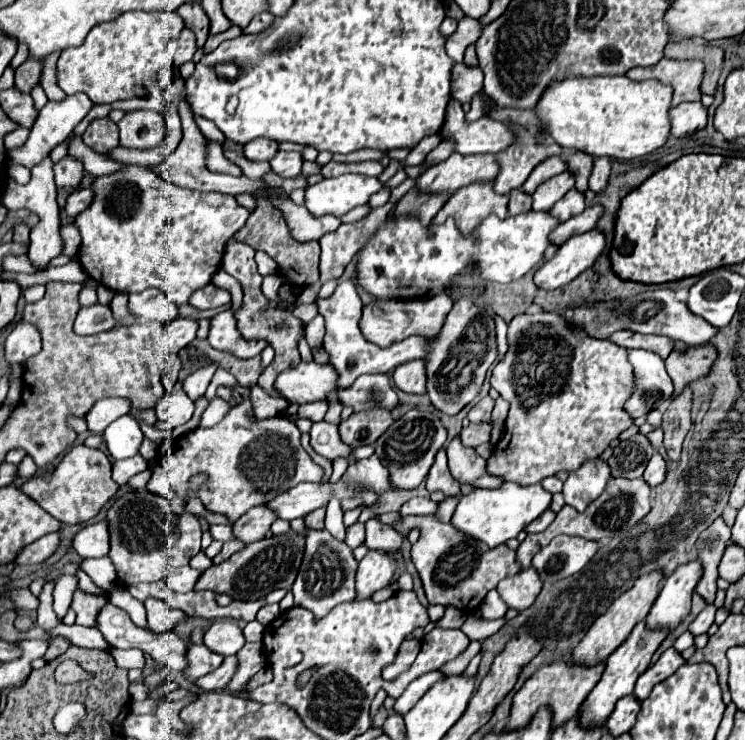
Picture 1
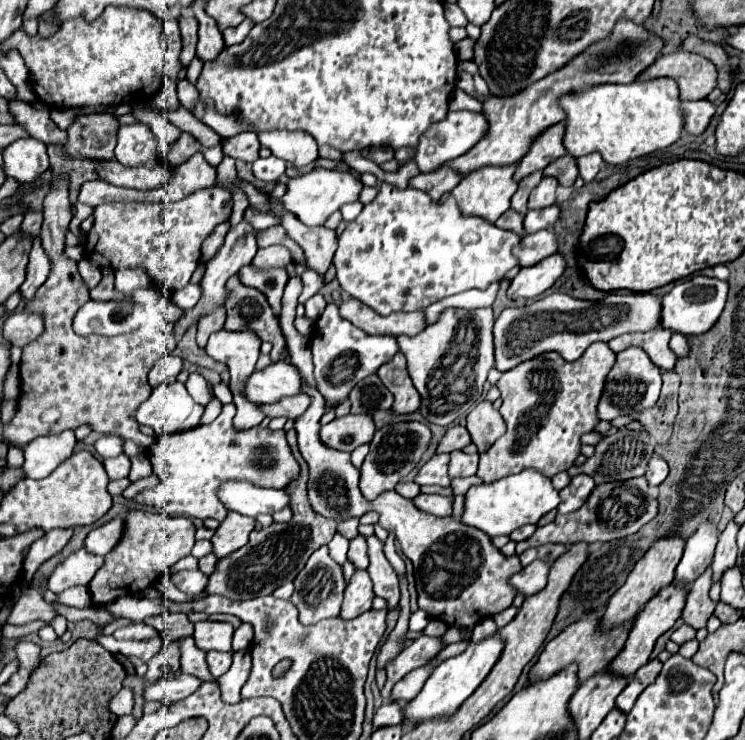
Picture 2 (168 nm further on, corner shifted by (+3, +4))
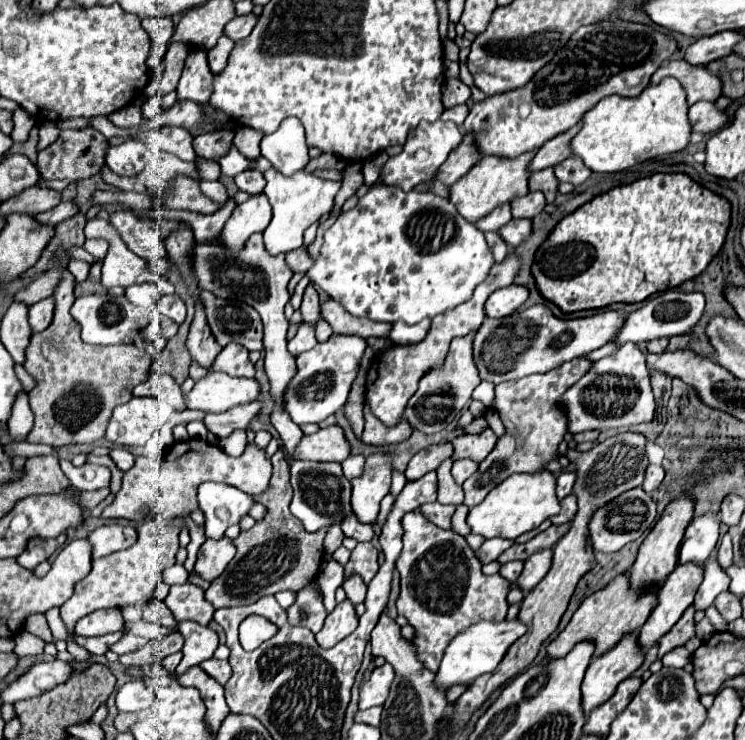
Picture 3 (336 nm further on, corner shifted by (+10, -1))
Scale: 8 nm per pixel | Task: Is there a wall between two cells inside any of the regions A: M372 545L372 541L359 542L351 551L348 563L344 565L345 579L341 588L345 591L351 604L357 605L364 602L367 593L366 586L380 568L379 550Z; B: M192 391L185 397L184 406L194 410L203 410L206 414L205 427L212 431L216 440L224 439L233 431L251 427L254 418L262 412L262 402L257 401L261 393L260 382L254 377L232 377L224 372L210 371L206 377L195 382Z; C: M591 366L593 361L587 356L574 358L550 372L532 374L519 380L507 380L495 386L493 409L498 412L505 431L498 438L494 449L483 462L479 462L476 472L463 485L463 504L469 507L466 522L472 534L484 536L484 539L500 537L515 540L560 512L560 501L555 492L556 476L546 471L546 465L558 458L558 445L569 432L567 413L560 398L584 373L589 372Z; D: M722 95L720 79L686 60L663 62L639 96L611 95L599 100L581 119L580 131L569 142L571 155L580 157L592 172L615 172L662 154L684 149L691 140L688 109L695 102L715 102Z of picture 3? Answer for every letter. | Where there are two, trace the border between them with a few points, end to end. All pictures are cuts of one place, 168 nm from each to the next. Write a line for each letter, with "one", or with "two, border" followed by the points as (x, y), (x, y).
A: two, border (345, 577), (349, 574), (357, 574), (366, 584)
B: two, border (256, 401), (241, 403), (229, 407), (220, 413), (208, 412), (206, 414)
C: two, border (545, 471), (542, 470), (538, 473), (512, 473), (498, 483), (479, 503), (469, 508)
D: two, border (649, 85), (657, 83), (666, 76), (672, 76), (680, 84), (689, 106)

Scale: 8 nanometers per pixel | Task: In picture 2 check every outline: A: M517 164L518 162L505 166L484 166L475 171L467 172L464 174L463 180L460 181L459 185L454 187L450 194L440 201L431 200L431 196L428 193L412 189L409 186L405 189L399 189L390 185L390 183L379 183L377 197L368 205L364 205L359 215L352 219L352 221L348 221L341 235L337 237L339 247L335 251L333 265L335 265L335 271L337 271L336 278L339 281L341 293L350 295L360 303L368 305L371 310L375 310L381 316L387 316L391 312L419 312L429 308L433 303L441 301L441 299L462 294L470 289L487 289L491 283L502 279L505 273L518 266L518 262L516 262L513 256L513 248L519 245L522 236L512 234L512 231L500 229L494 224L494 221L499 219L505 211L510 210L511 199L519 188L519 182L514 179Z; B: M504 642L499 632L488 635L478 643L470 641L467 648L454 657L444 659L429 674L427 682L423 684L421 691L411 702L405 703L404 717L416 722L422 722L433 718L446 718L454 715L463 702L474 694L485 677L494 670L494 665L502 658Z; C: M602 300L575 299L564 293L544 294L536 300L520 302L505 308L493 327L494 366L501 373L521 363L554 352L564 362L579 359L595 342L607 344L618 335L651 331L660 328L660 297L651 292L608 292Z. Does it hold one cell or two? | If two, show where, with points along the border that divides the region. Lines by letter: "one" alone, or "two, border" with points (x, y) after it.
A: two, border (449, 195), (454, 198), (458, 207), (465, 214), (475, 214), (493, 223)
B: one
C: one

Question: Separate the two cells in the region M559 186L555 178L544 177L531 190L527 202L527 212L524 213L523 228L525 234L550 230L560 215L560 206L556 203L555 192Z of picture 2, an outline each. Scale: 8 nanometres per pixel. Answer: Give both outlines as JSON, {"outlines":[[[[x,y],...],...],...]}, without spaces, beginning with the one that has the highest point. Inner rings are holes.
{"outlines":[[[[544,177],[536,187],[531,190],[528,197],[527,208],[528,210],[539,210],[551,207],[556,204],[555,192],[559,186],[555,178]]],[[[553,204],[551,207],[539,210],[527,210],[524,213],[523,228],[525,234],[533,234],[537,231],[550,230],[560,215],[560,206]]]]}

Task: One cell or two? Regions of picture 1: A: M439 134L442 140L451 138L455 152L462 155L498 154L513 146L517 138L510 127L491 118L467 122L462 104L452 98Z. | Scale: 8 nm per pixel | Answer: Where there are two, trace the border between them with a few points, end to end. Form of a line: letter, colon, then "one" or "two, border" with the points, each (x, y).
A: one

